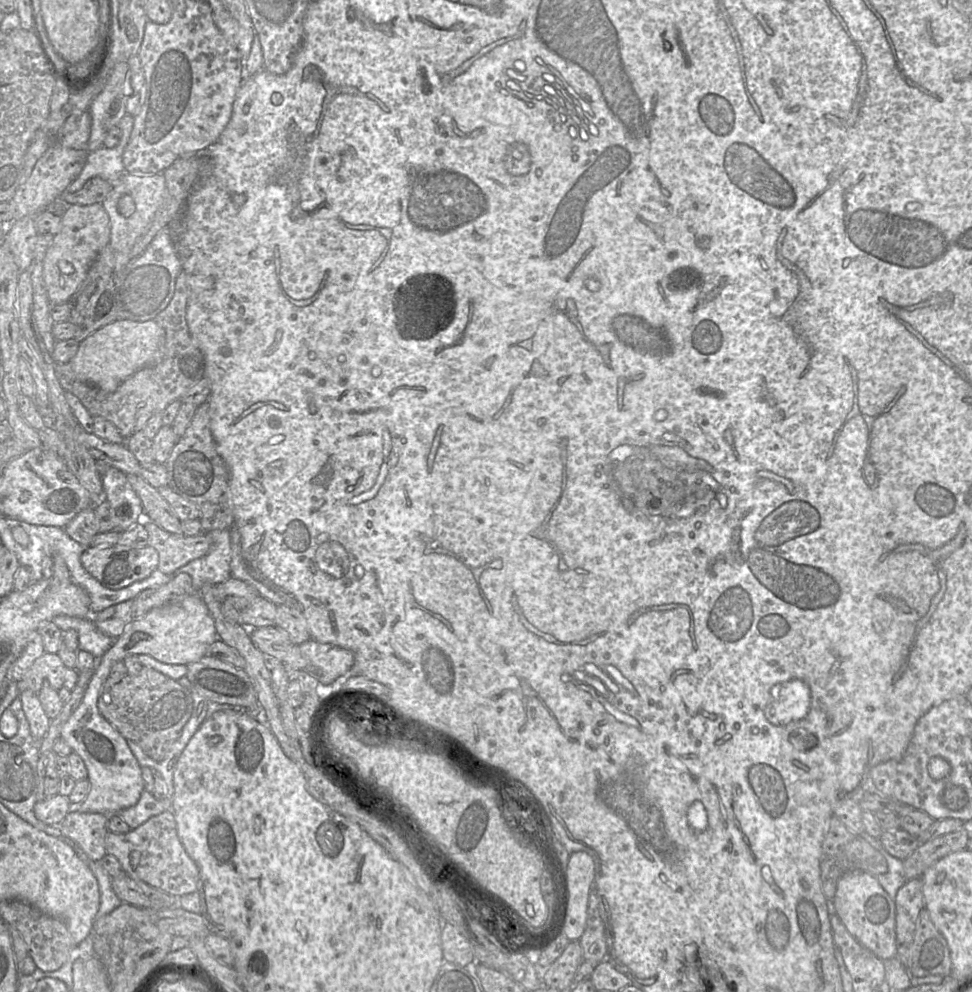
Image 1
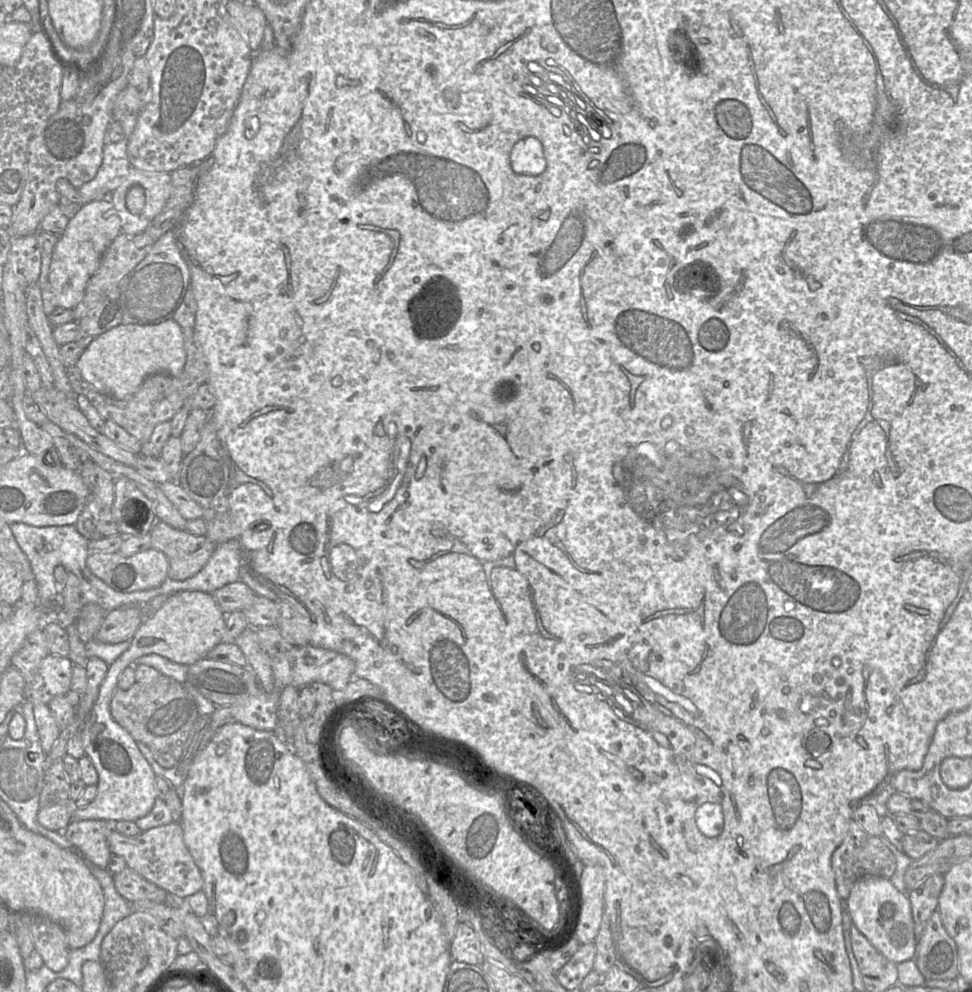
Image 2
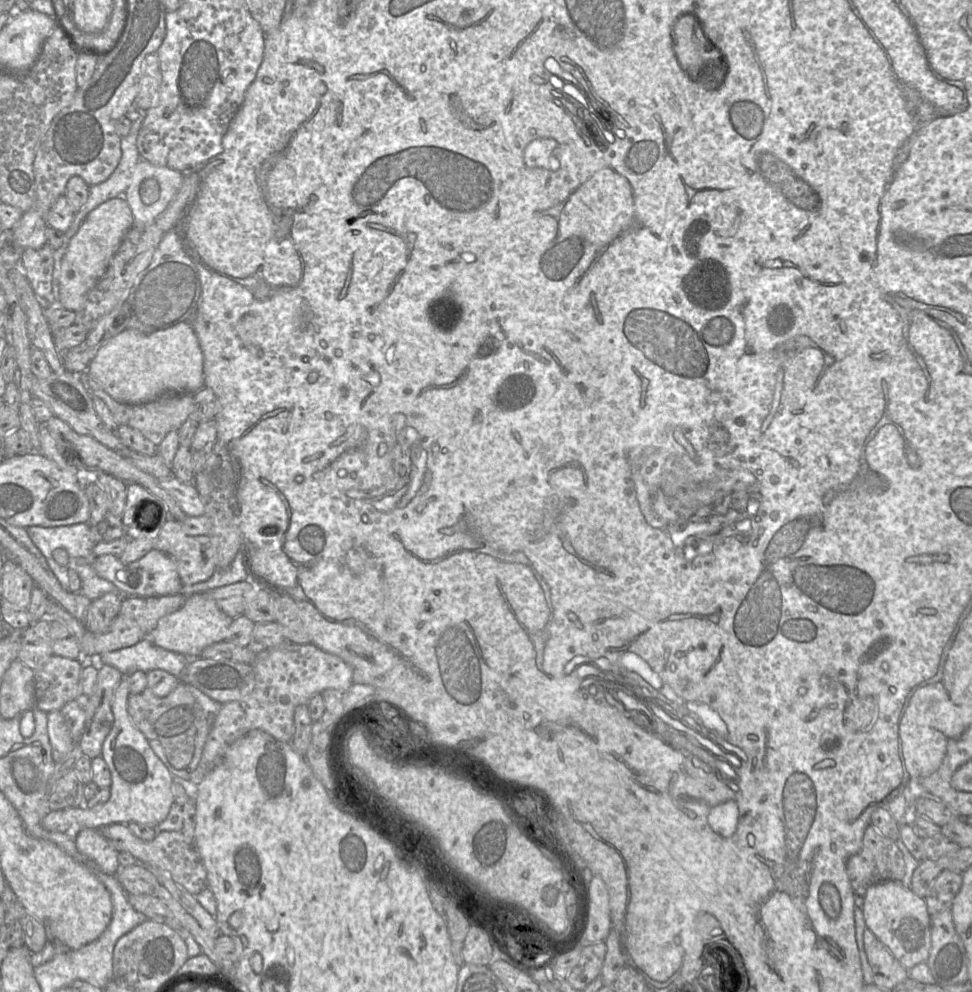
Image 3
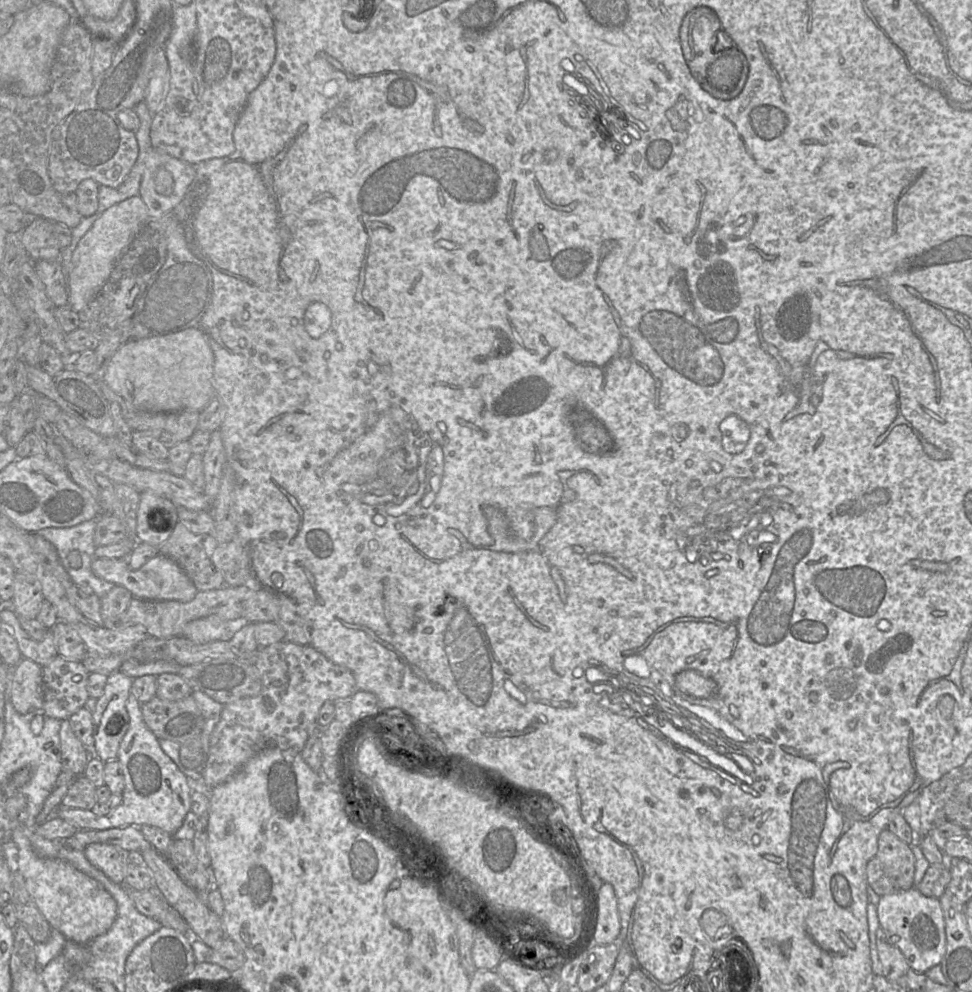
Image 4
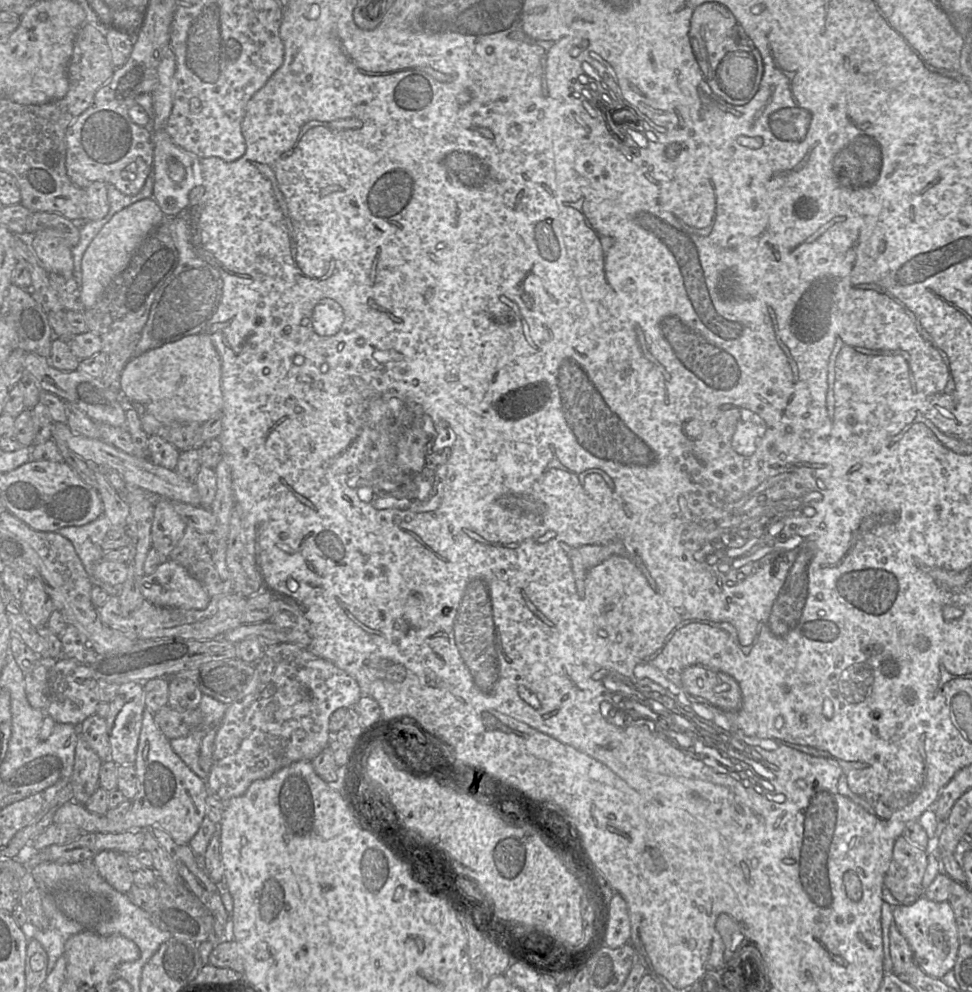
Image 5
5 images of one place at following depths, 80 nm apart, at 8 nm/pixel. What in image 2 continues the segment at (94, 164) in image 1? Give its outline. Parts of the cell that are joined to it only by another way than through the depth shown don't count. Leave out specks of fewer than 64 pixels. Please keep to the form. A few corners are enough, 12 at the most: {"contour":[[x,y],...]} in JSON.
{"contour":[[128,141],[107,143],[79,203],[108,199],[129,174]]}

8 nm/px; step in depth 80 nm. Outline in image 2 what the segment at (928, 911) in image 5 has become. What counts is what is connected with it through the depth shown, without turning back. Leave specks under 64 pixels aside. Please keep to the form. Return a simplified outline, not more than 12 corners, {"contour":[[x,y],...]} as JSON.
{"contour":[[888,878],[857,880],[853,925],[889,961],[914,959],[911,904]]}

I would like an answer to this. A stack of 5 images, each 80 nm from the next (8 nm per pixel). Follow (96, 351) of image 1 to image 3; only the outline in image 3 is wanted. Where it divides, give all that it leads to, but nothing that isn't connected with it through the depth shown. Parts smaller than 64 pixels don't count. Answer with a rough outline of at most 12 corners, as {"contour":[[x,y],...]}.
{"contour":[[185,322],[124,330],[86,373],[129,405],[205,386]]}

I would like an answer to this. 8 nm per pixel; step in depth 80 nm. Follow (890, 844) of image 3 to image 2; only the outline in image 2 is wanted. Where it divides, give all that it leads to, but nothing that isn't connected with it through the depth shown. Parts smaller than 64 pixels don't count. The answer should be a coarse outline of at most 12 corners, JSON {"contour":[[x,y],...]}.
{"contour":[[852,821],[832,854],[845,901],[861,878],[890,879],[896,859],[883,836]]}

